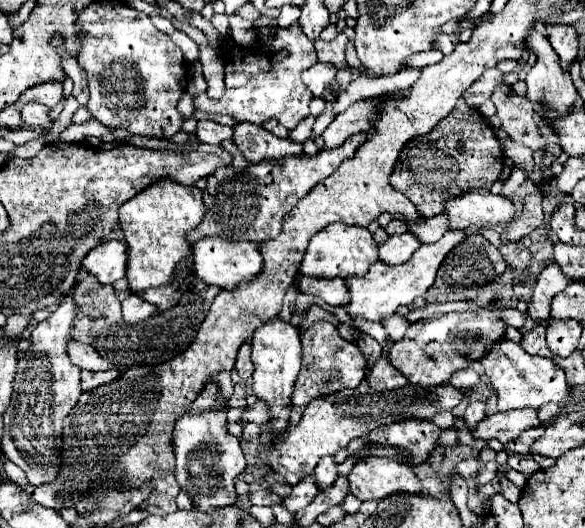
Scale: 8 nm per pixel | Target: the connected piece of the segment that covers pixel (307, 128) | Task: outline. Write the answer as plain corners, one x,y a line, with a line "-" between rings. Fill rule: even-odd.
307,116
295,130
291,130
289,132
289,140
293,140
293,142
299,142
299,144
303,144
309,136
311,136
311,128
313,128
313,122
315,122
315,118
313,116

